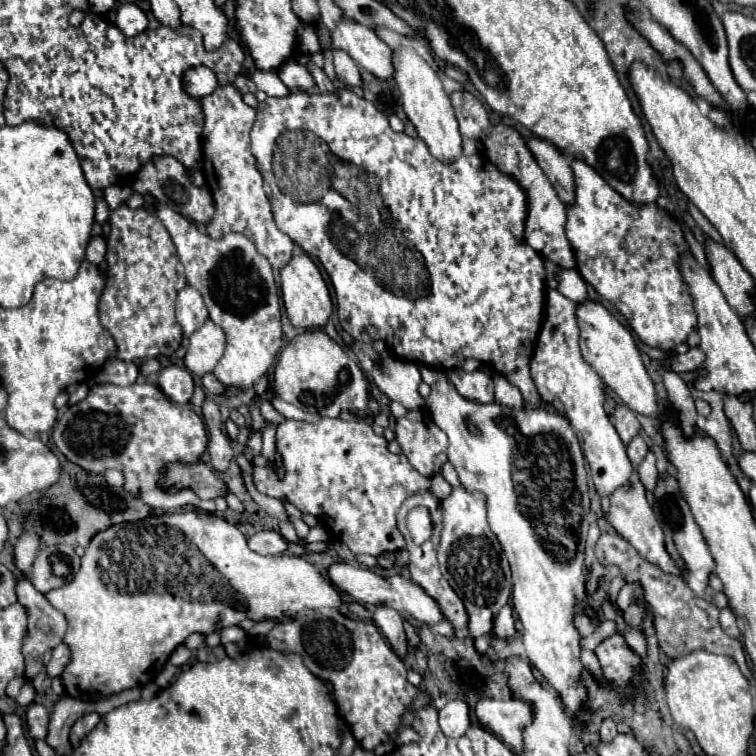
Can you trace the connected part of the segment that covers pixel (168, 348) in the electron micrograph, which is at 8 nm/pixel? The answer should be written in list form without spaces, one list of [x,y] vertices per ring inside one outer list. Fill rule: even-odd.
[[[121,205],[111,213],[111,235],[107,237],[107,281],[99,299],[99,321],[105,331],[113,337],[117,346],[116,357],[121,361],[145,361],[155,357],[171,357],[183,341],[181,327],[175,319],[175,299],[181,289],[189,285],[185,277],[185,267],[181,265],[175,245],[165,231],[165,227],[155,219],[153,213],[139,209],[129,209]]]

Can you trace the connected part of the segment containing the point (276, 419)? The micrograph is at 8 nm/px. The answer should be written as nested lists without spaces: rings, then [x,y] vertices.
[[[267,399],[261,403],[261,407],[259,407],[259,409],[261,409],[263,419],[265,419],[265,421],[269,421],[269,423],[273,423],[273,425],[277,425],[277,423],[281,423],[281,421],[283,421],[283,417],[281,417],[273,407],[271,407],[271,403],[269,403]]]

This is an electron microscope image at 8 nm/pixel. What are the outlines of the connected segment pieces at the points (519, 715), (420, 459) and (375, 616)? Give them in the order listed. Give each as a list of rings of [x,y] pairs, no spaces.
[[[483,697],[475,705],[477,721],[487,727],[493,735],[505,741],[511,749],[521,751],[521,731],[531,723],[531,707],[517,697],[491,699]]]
[[[407,411],[405,417],[397,419],[397,443],[403,451],[403,455],[411,461],[411,465],[425,477],[433,477],[441,471],[441,465],[447,461],[445,449],[447,449],[447,435],[433,423],[431,415],[427,411]]]
[[[381,605],[381,607],[377,607],[371,613],[371,619],[373,619],[375,627],[393,645],[397,655],[405,657],[407,655],[407,639],[405,639],[405,633],[403,633],[403,619],[401,619],[401,615],[395,609],[391,609],[387,605]]]

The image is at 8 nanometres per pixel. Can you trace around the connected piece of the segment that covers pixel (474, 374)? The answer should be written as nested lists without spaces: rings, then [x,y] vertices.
[[[453,369],[449,373],[449,381],[455,385],[455,389],[471,399],[471,401],[479,401],[479,403],[491,403],[493,401],[493,381],[489,379],[489,375],[485,375],[483,371],[463,371],[463,369]]]

